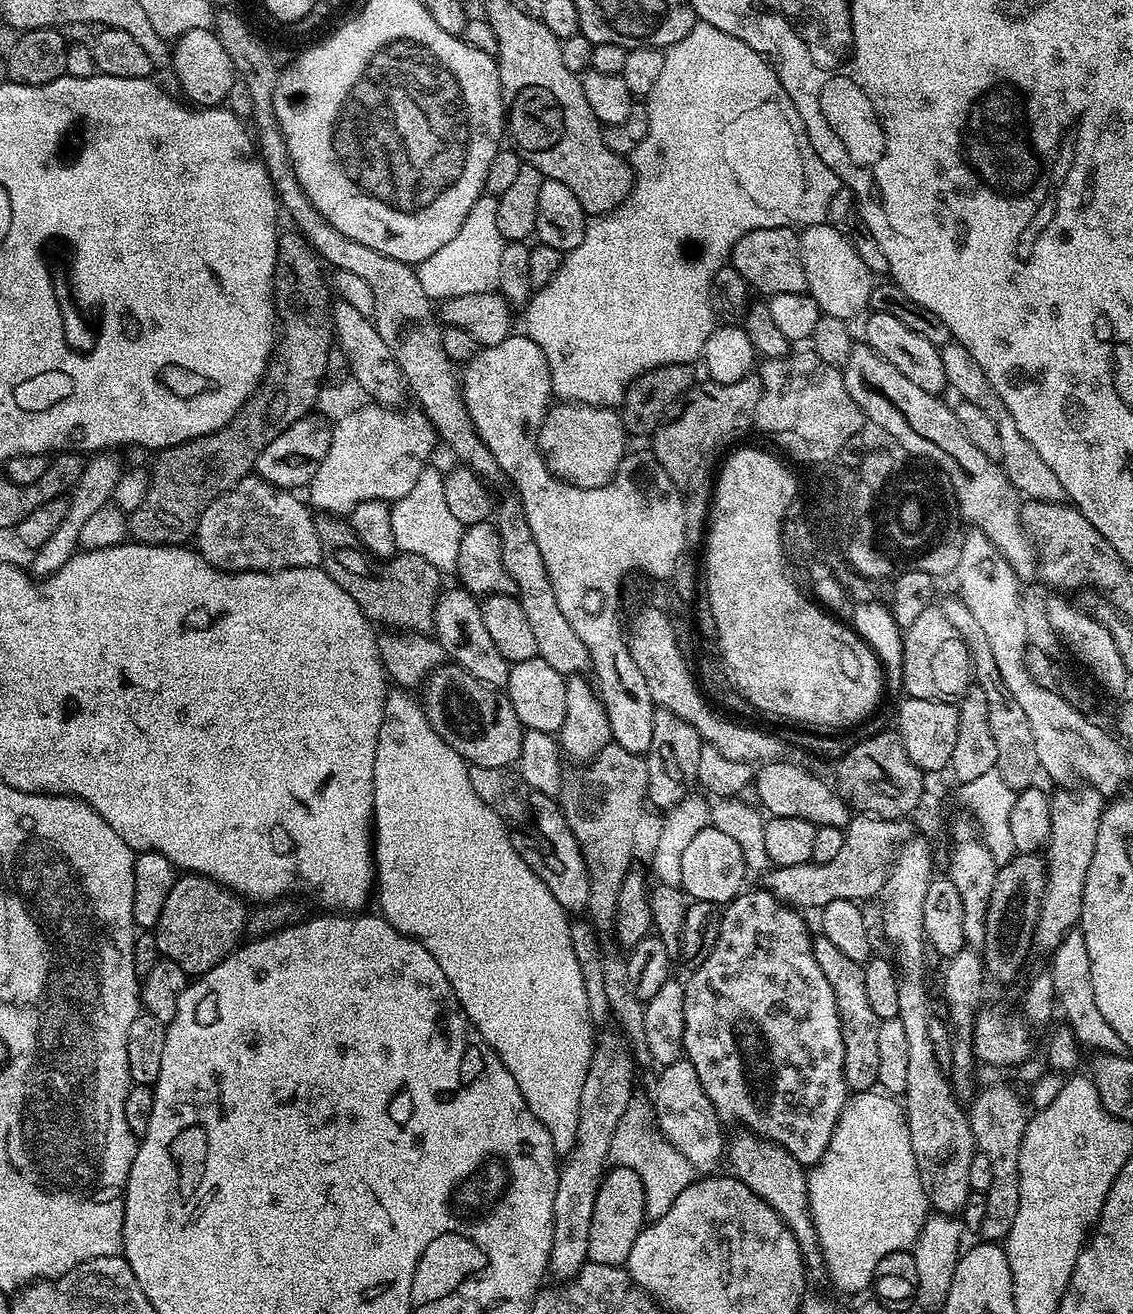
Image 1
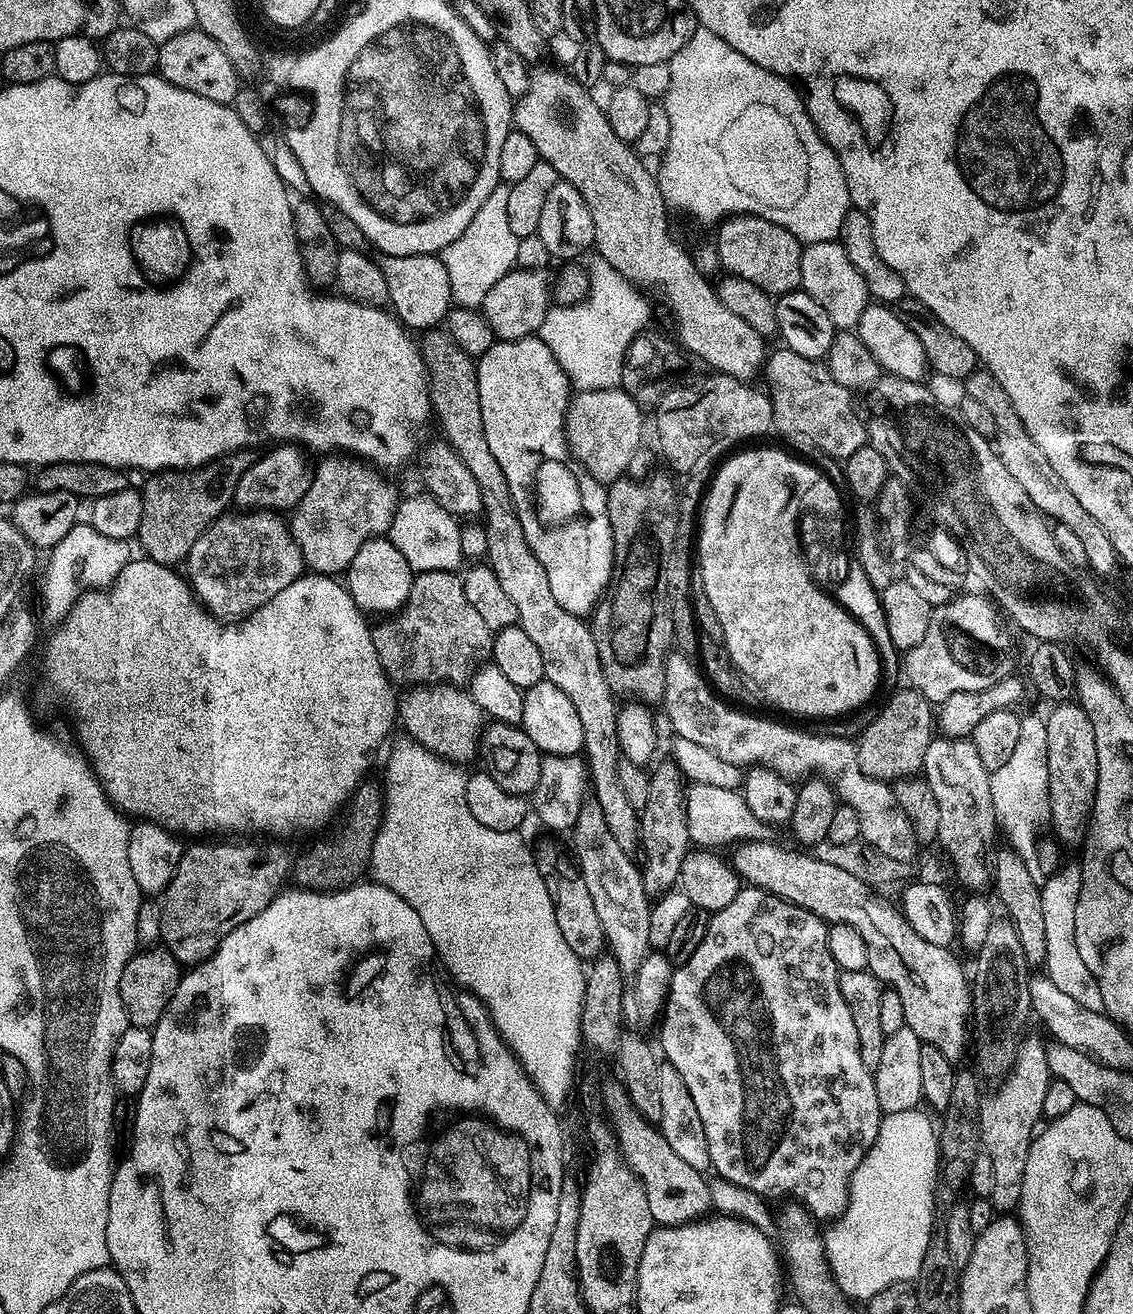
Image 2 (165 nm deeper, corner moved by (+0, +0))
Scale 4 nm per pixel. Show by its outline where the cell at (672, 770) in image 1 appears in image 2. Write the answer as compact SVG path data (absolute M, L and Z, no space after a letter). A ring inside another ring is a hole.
M667 758L658 764L651 769L648 777L650 782L648 805L640 812L640 847L642 857L644 856L642 875L644 889L652 898L659 898L665 892L673 891L677 887L684 856L690 850L685 804L686 780L674 759Z

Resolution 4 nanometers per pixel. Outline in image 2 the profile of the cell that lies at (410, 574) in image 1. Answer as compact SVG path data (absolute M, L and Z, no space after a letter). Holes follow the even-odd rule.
M416 572L412 578L410 586L410 594L408 595L407 604L400 607L400 611L391 613L387 618L380 618L377 624L371 625L372 637L374 638L374 650L378 650L378 662L382 662L384 673L389 680L400 686L415 686L417 684L439 684L447 682L457 686L463 685L469 679L470 669L473 667L472 659L475 658L476 652L491 649L493 632L486 626L486 621L480 617L474 610L474 606L470 606L470 601L466 598L466 590L464 589L464 581L456 572Z

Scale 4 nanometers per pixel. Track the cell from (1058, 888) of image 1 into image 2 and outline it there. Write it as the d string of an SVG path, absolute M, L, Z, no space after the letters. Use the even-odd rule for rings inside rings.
M1060 702L1053 708L1056 709L1047 713L1044 721L1050 825L1062 843L1080 846L1088 835L1092 803L1098 786L1098 746L1094 742L1094 726L1079 703Z

